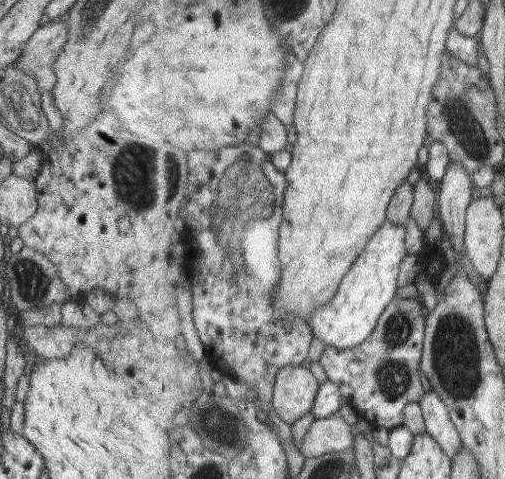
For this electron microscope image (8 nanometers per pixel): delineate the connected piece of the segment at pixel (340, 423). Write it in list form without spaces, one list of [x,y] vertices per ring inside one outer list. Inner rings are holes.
[[[341,414],[329,418],[318,418],[314,423],[302,454],[306,458],[323,457],[328,453],[342,452],[356,447],[357,436],[354,425]]]

